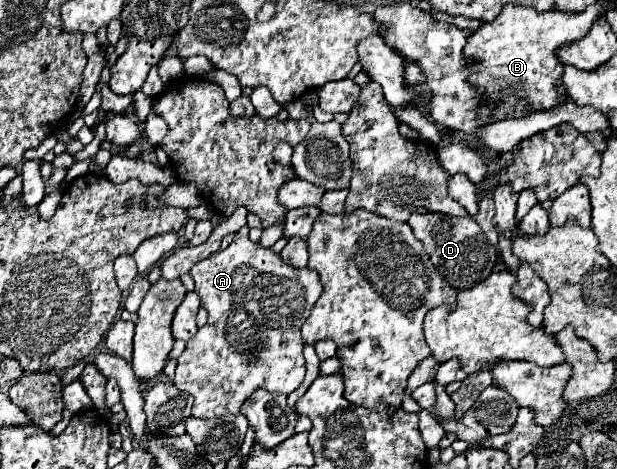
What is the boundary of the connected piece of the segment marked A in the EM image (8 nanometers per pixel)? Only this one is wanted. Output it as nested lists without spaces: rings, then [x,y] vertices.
[[[242,226],[226,250],[218,250],[192,266],[190,276],[196,282],[200,304],[208,310],[206,326],[198,328],[194,338],[188,340],[186,350],[178,358],[174,386],[194,396],[192,416],[214,418],[226,412],[238,414],[244,400],[256,390],[278,394],[294,392],[304,380],[304,356],[300,326],[310,316],[312,306],[322,294],[322,282],[316,270],[294,270],[286,266],[270,248],[250,242],[248,228]]]

